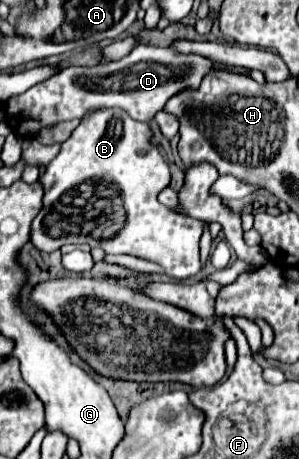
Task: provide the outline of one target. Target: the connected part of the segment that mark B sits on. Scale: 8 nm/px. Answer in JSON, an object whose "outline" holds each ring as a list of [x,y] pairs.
{"outline":[[[103,109],[85,115],[79,127],[61,145],[59,155],[39,177],[45,187],[45,197],[43,209],[31,225],[33,245],[45,253],[51,253],[65,243],[87,243],[91,247],[103,247],[111,255],[135,255],[161,265],[165,275],[175,281],[183,281],[199,273],[199,239],[203,233],[203,221],[185,215],[169,215],[169,209],[157,201],[157,193],[169,185],[171,175],[159,149],[153,147],[149,139],[149,125],[131,119],[123,109]]]}

